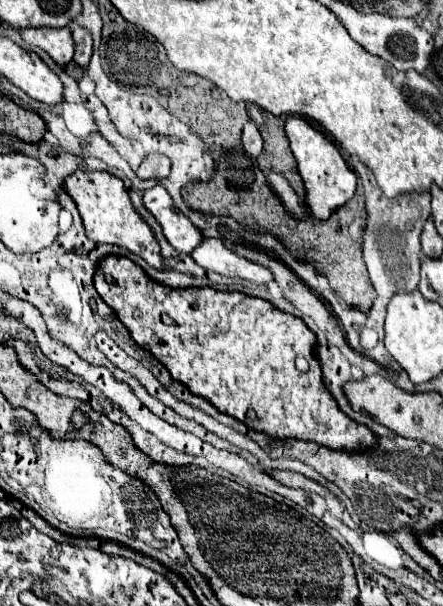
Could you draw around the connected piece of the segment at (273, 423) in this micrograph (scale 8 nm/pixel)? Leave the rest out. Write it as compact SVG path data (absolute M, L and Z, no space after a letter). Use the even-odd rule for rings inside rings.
M105 257L105 259L99 263L97 273L95 273L95 289L97 289L97 293L101 295L101 299L117 313L119 321L127 327L127 331L131 333L131 337L133 337L139 345L143 345L147 351L151 351L151 353L157 357L157 361L161 361L161 363L169 369L169 373L171 373L171 377L173 377L175 381L183 383L191 393L197 393L197 395L205 397L207 401L211 401L221 413L239 419L239 421L245 423L249 429L261 431L261 433L269 433L269 437L297 437L297 439L301 439L301 441L319 443L319 445L323 445L323 447L327 447L327 449L333 449L333 451L341 449L341 451L347 451L347 453L361 453L361 449L369 449L369 445L373 445L373 441L377 441L377 435L375 435L367 425L359 425L359 423L355 423L353 419L349 419L349 417L339 409L339 405L337 405L337 401L333 399L333 395L329 393L329 389L325 389L325 383L321 381L321 365L317 365L317 337L315 337L315 333L313 333L299 317L281 313L281 311L275 309L271 303L267 303L267 301L263 301L263 299L257 299L257 297L249 297L249 295L245 295L245 293L223 293L223 291L215 291L215 289L211 289L211 287L201 287L201 289L169 289L169 287L159 285L159 283L155 283L153 279L149 279L149 277L145 275L145 271L143 271L139 265L135 265L133 261L129 261L129 259L125 259L125 257ZM297 357L307 359L307 363L309 363L307 371L299 371L299 369L297 369L297 365L295 365L295 359L297 359ZM249 409L255 411L257 421L249 421L249 419L245 417L245 413L247 413Z

